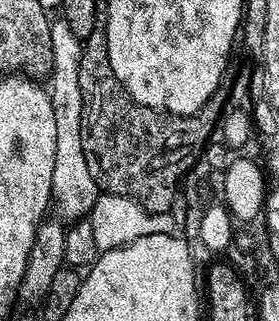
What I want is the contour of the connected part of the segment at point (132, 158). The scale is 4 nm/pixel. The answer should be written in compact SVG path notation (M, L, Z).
M100 22L92 30L86 41L80 58L80 98L84 102L82 111L82 141L84 154L90 167L90 173L103 193L123 195L124 198L140 198L146 202L146 209L151 213L164 213L170 196L176 201L180 192L178 183L182 175L199 162L204 149L211 143L216 132L216 125L222 116L222 108L228 102L229 91L236 82L239 65L227 62L224 74L208 102L193 116L171 116L168 112L156 112L153 108L138 104L127 94L124 88L118 88L118 79L112 70L112 62L108 62L108 46L106 45L106 25Z

